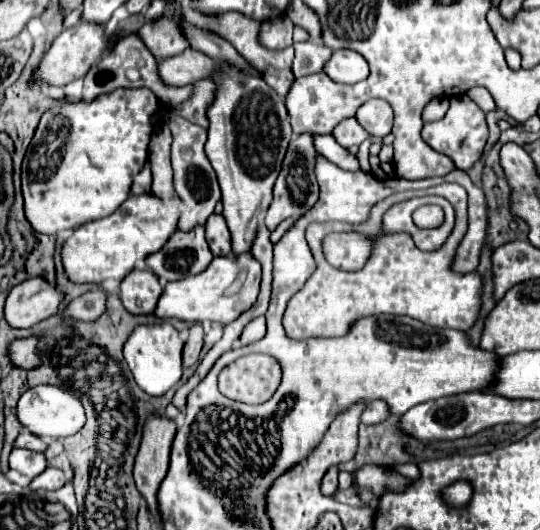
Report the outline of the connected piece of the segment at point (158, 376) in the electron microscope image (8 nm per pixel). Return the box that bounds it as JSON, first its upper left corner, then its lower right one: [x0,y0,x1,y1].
[124,324,182,396]

